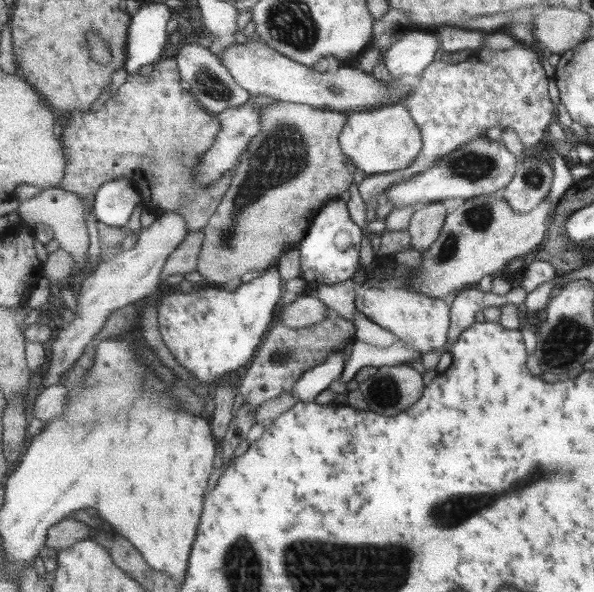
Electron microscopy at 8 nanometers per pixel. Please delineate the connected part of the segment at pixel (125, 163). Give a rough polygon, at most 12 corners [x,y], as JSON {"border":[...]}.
{"border":[[176,57],[128,74],[98,111],[72,110],[61,187],[128,178],[144,208],[189,232],[232,169],[196,168],[220,120],[181,86]]}

